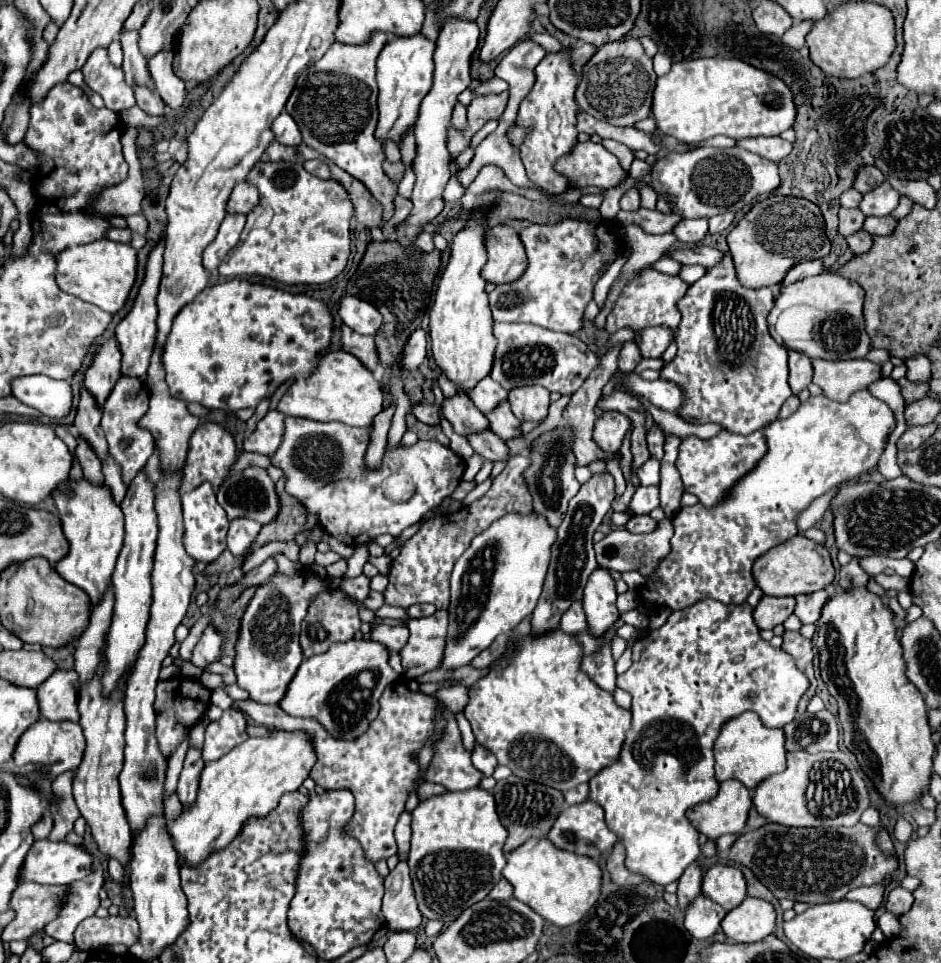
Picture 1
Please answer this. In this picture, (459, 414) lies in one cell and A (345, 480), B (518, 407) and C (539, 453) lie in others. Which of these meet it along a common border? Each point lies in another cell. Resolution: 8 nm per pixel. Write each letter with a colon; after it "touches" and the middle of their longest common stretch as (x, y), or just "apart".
A: apart
B: apart
C: apart

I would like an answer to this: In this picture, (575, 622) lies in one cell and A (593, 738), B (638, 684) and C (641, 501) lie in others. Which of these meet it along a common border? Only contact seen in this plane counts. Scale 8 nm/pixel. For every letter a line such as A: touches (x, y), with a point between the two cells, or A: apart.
A: touches (565, 631)
B: apart
C: apart

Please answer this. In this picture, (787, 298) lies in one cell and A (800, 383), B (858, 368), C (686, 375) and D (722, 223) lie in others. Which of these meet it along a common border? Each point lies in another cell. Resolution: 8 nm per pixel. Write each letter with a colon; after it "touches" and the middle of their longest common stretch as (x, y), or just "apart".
A: touches (802, 352)
B: touches (838, 360)
C: touches (769, 328)
D: apart

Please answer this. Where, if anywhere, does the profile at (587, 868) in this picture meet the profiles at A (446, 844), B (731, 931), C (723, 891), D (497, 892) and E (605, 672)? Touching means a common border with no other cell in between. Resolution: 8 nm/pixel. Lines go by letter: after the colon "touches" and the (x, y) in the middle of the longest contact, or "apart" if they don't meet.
A: touches (505, 864)
B: apart
C: apart
D: touches (510, 884)
E: apart

